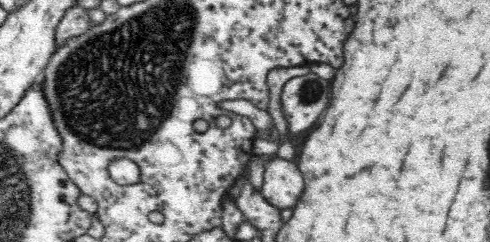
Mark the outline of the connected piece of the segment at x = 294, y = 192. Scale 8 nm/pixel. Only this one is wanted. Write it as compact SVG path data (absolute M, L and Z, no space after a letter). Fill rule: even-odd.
M275 157L264 167L263 199L279 210L293 210L303 196L305 182L299 168L291 161Z

